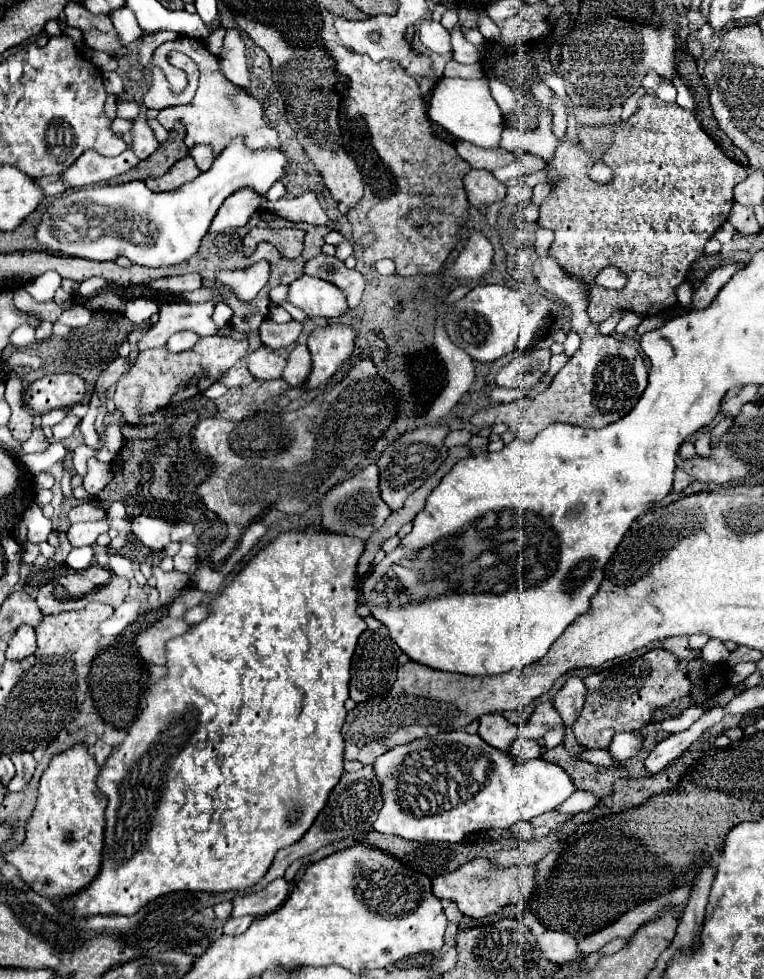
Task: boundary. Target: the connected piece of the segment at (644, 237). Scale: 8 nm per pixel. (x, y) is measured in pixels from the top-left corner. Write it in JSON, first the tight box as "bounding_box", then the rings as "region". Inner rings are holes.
{"bounding_box":[539,96,747,324],"region":[[[643,96],[637,112],[613,128],[613,142],[603,152],[601,162],[613,170],[613,182],[597,184],[589,178],[595,158],[583,150],[579,140],[559,138],[549,168],[559,172],[559,180],[551,184],[551,196],[541,204],[539,226],[555,232],[549,254],[573,278],[589,284],[589,318],[599,324],[607,320],[613,310],[637,312],[641,316],[659,316],[677,304],[675,290],[685,281],[685,274],[695,258],[703,254],[705,242],[727,220],[733,206],[733,188],[747,178],[747,170],[727,158],[715,142],[703,132],[691,110],[681,108],[677,102],[663,102],[655,96]],[[605,266],[617,266],[629,278],[621,290],[607,290],[595,284],[597,274]]]}

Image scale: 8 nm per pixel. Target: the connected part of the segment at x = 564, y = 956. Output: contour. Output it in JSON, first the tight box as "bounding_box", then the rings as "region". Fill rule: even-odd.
{"bounding_box":[535,930,579,962],"region":[[[545,930],[543,934],[539,934],[535,938],[535,944],[537,944],[537,950],[541,950],[543,956],[553,962],[567,962],[567,960],[575,960],[579,956],[575,938],[565,932]]]}

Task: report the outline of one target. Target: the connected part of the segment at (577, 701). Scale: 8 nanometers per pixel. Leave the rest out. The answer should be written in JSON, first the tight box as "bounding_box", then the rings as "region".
{"bounding_box":[553,676,585,726],"region":[[[571,676],[553,698],[553,706],[561,714],[565,726],[571,726],[575,722],[575,718],[583,708],[583,702],[585,702],[585,684],[579,676]]]}

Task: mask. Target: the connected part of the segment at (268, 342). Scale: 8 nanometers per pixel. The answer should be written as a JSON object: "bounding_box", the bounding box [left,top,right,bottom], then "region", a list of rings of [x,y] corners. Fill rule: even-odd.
{"bounding_box":[259,318,301,350],"region":[[[265,318],[263,324],[261,324],[261,328],[259,328],[263,346],[267,346],[271,350],[289,348],[297,340],[299,332],[301,332],[301,324],[295,322],[295,320],[291,320],[287,324],[277,324],[275,320]]]}

